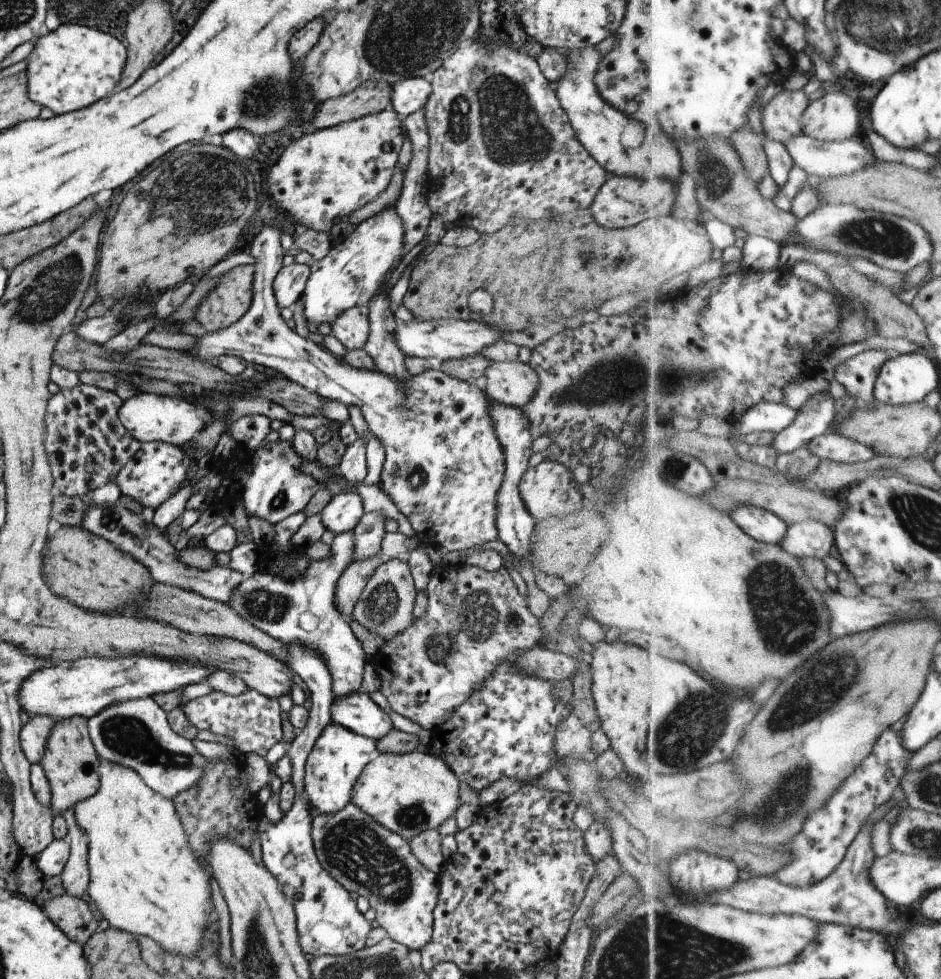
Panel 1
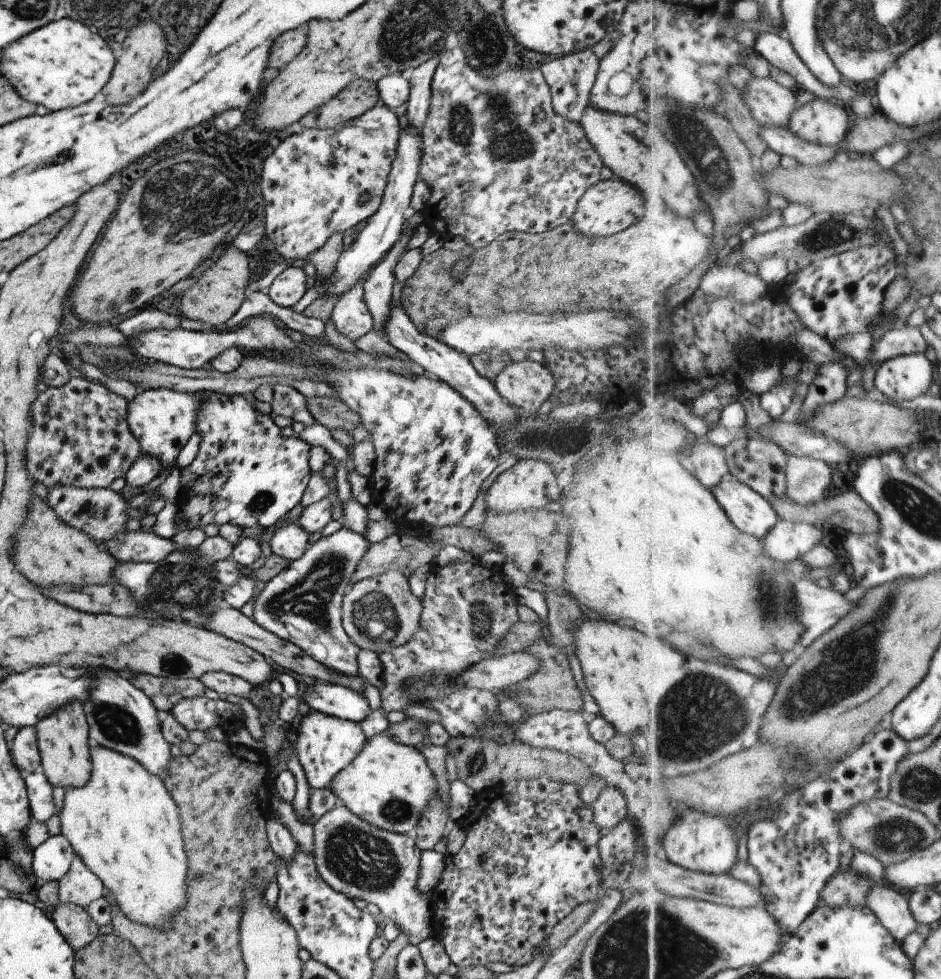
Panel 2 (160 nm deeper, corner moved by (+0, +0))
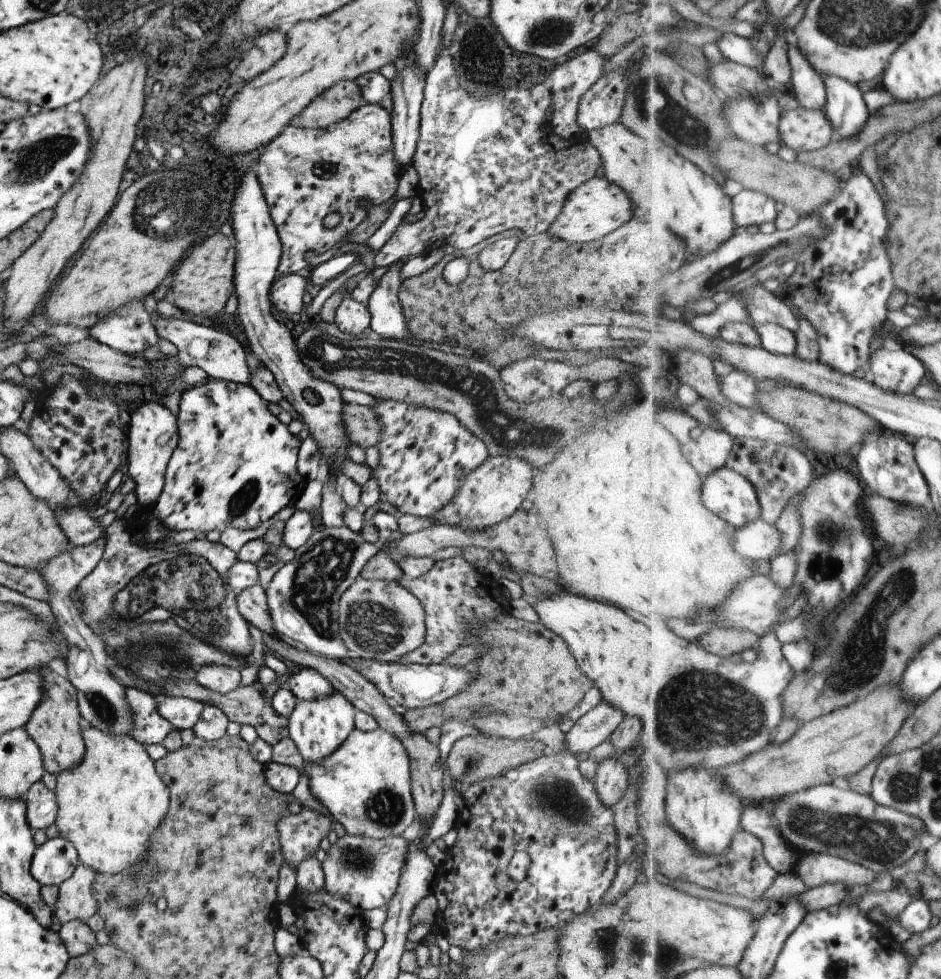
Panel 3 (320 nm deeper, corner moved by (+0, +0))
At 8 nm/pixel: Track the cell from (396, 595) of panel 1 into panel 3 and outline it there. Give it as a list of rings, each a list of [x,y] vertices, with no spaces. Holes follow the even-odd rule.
[[[357,577],[338,598],[338,631],[348,656],[395,663],[423,644],[424,612],[418,598],[398,582]]]

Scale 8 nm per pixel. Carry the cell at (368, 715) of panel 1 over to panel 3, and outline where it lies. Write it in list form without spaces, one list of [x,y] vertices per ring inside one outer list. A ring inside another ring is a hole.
[[[307,667],[289,674],[284,686],[293,693],[298,701],[321,698],[335,691],[321,673]]]

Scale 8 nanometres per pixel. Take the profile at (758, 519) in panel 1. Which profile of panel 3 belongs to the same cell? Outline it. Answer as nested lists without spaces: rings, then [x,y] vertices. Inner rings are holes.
[[[727,465],[704,477],[702,501],[736,527],[756,521],[762,512],[754,483]]]

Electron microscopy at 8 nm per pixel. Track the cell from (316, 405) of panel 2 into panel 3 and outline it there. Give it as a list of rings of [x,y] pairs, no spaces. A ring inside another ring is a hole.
[[[345,403],[342,423],[348,434],[349,443],[365,449],[369,446],[375,447],[379,442],[382,424],[371,407]]]

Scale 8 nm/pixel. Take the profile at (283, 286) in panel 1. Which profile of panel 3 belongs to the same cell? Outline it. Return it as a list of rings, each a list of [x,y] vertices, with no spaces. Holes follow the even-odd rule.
[[[291,273],[276,277],[269,289],[270,303],[277,310],[287,314],[303,313],[303,292],[308,289],[307,280],[301,276]]]

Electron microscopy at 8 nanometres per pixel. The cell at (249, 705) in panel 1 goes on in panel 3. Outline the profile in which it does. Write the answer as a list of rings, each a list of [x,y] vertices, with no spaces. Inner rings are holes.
[[[160,695],[156,701],[156,711],[175,729],[191,728],[199,714],[203,703],[187,697]]]

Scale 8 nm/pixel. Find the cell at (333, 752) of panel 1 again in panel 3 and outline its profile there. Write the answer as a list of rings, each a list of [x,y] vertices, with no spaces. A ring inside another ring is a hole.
[[[337,691],[323,695],[321,698],[298,701],[287,716],[288,737],[293,741],[301,758],[315,762],[325,758],[354,728],[355,708]]]

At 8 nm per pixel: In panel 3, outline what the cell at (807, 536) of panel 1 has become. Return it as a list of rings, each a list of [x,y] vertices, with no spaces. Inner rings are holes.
[[[763,519],[736,527],[732,536],[733,548],[743,556],[755,560],[771,561],[780,551],[782,535],[779,529]]]

